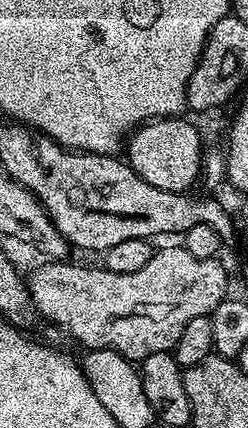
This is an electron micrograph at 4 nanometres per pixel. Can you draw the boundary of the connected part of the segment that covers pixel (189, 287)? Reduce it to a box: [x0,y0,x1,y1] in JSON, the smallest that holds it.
[28,246,228,362]

